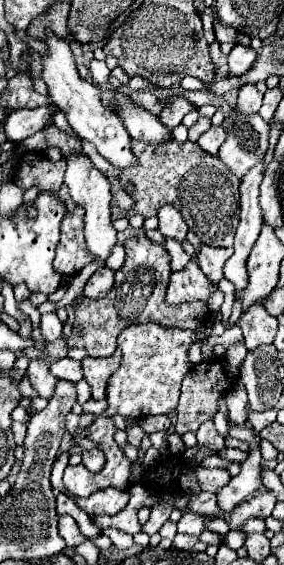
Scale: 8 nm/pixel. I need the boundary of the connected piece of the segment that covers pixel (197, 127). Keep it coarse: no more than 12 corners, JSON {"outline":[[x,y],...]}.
{"outline":[[200,119],[188,129],[188,139],[198,141],[210,129],[210,119]]}

